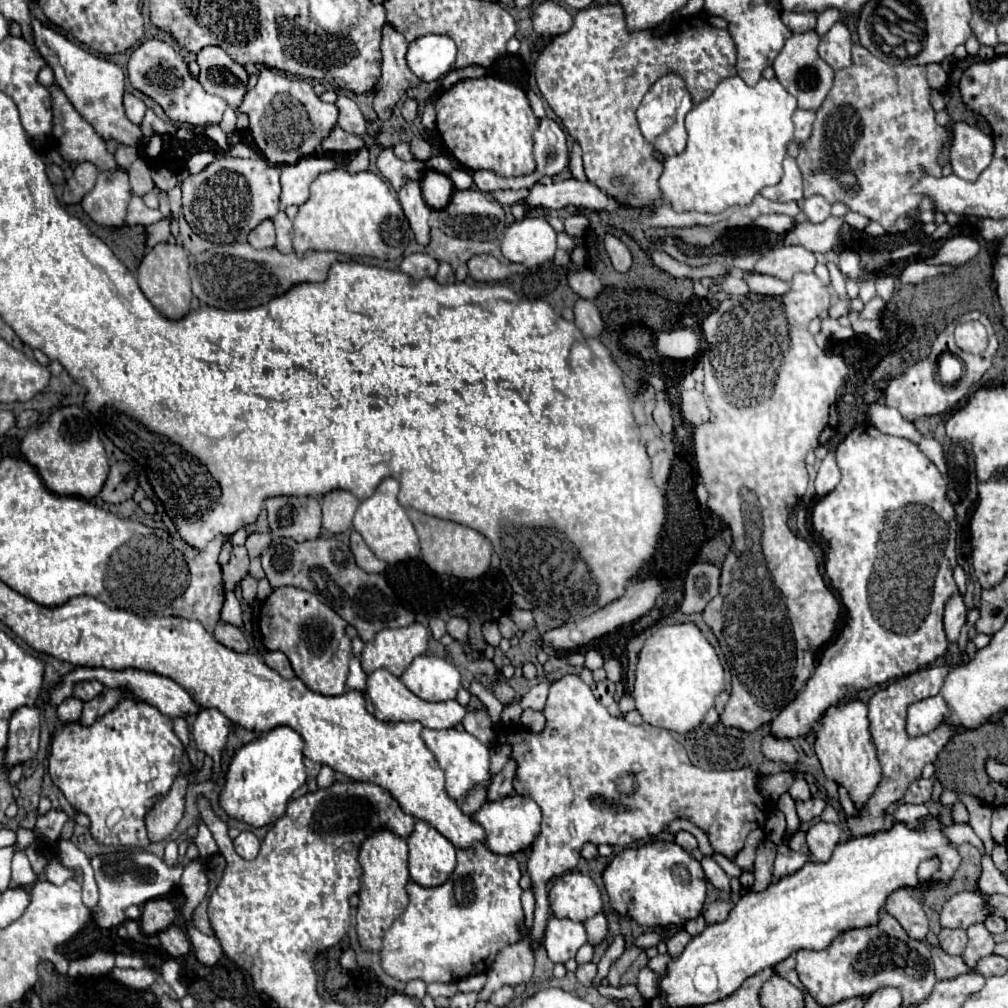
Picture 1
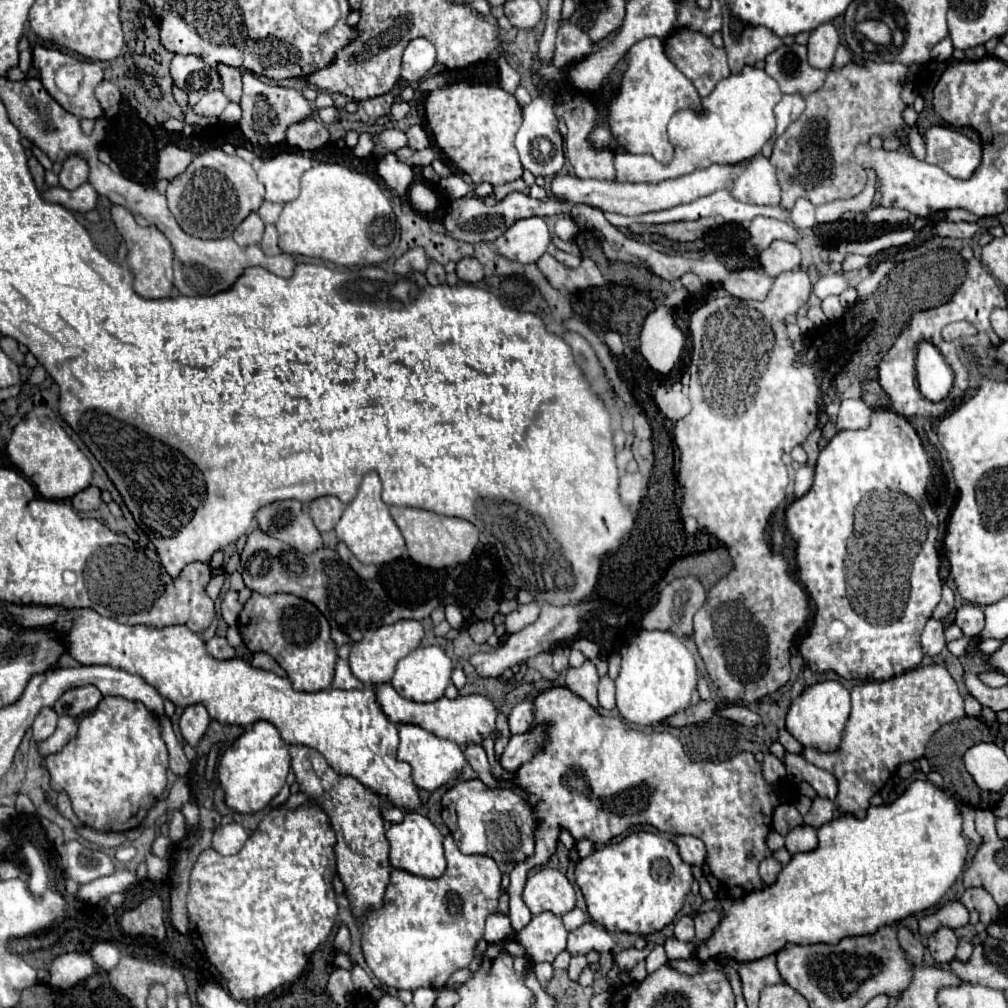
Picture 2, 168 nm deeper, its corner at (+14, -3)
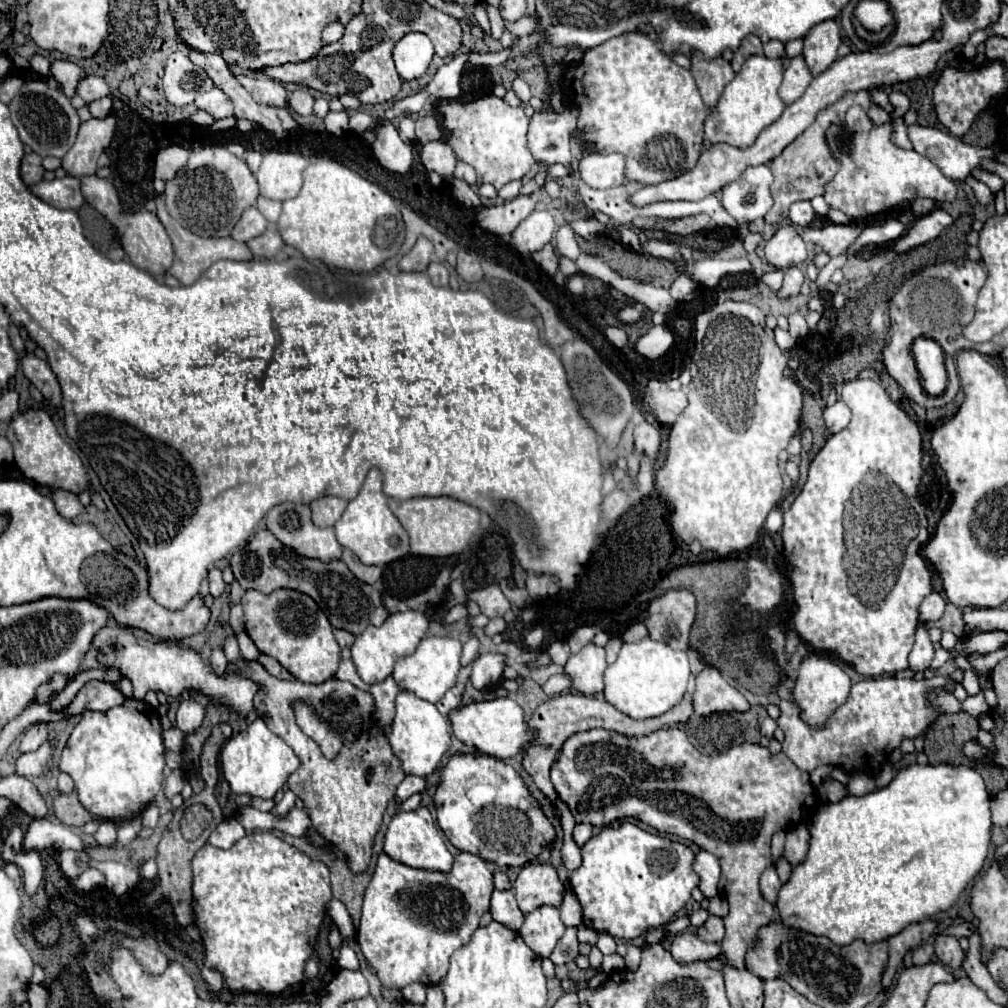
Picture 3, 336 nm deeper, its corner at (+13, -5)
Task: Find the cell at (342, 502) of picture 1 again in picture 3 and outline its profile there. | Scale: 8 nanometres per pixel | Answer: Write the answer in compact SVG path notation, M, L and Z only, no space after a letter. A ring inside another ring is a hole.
M324 496L324 498L318 498L310 504L312 508L312 522L320 528L328 528L328 526L334 526L342 512L346 510L346 500L342 498L336 498L336 496Z

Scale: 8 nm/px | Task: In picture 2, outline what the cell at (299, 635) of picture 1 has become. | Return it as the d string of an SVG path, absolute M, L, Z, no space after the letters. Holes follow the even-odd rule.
M253 592L239 614L239 630L251 652L267 652L279 662L295 690L319 692L331 686L337 662L337 644L329 636L327 618L311 602L293 594L261 596Z

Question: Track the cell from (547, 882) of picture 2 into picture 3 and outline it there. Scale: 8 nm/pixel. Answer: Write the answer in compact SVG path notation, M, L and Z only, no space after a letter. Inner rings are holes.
M526 864L514 882L514 894L524 914L538 906L560 906L564 900L564 884L550 864Z

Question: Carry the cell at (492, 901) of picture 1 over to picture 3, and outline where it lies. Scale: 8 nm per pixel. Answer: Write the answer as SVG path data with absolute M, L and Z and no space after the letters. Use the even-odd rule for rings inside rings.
M380 854L364 894L356 940L384 986L398 990L412 982L434 986L446 976L452 952L472 940L482 914L490 908L492 892L492 872L488 864L474 854L456 854L450 872L416 870Z

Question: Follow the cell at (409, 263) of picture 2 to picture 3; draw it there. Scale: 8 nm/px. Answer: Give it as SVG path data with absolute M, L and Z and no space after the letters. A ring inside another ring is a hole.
M418 238L414 248L398 262L398 268L406 272L424 272L432 260L432 254L434 254L434 246L430 244L430 240Z

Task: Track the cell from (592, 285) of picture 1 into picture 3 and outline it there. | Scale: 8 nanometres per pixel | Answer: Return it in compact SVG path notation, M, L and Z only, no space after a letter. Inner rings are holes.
M546 244L540 252L534 252L532 258L534 258L536 264L540 264L540 268L542 268L548 276L552 276L552 278L556 276L556 272L558 272L558 258L556 258L556 254L554 254L554 246L552 246L552 244Z

